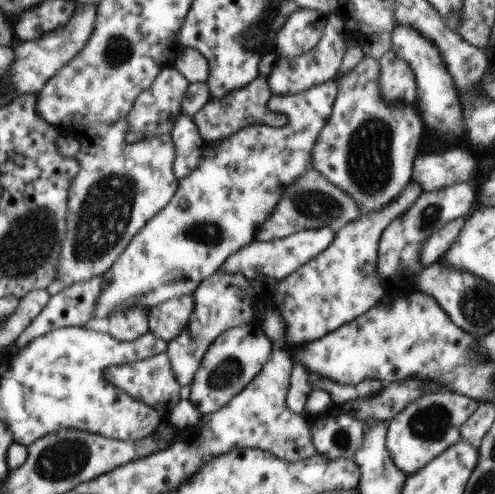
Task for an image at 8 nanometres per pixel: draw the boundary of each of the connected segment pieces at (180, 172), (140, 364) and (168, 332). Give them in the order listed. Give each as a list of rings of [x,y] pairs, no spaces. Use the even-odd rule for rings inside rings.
[[[182,115],[178,116],[172,126],[170,138],[176,151],[172,172],[178,180],[182,180],[198,166],[204,141],[200,138],[192,117]]]
[[[161,352],[160,354],[132,362],[132,364],[124,364],[124,366],[112,366],[104,372],[104,378],[114,384],[118,390],[130,394],[134,400],[140,400],[148,406],[152,406],[156,412],[169,415],[180,399],[180,384],[172,372],[172,364],[168,358],[168,352]]]
[[[193,294],[166,300],[149,310],[149,332],[167,343],[178,341],[183,338],[192,312]]]

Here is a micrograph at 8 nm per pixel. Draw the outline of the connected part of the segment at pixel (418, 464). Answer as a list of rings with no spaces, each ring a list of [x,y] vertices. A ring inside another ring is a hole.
[[[440,390],[408,404],[388,422],[386,446],[396,468],[404,474],[414,474],[460,441],[460,426],[474,414],[478,405],[478,401],[450,390]]]

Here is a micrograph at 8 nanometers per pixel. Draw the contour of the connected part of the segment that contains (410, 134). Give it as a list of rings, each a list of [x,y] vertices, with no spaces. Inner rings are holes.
[[[364,54],[362,60],[358,62],[352,71],[342,76],[336,76],[334,82],[336,82],[337,94],[333,104],[332,114],[330,115],[328,124],[320,131],[320,136],[318,136],[318,140],[316,140],[314,148],[312,148],[312,154],[310,154],[310,156],[312,156],[312,166],[314,166],[314,169],[317,171],[320,171],[321,174],[326,177],[326,180],[330,180],[336,188],[340,188],[340,190],[346,192],[352,200],[356,200],[356,204],[358,204],[358,208],[360,208],[360,214],[364,216],[364,214],[368,214],[368,212],[378,212],[378,210],[386,208],[388,204],[392,204],[392,202],[396,200],[398,192],[402,192],[402,190],[408,186],[408,182],[411,182],[412,172],[414,172],[413,164],[418,154],[418,148],[420,148],[420,142],[426,142],[424,140],[426,130],[423,125],[422,116],[420,116],[416,106],[410,106],[410,104],[408,104],[408,106],[402,106],[402,104],[386,104],[386,102],[384,102],[382,92],[380,92],[380,60],[370,58],[370,56]]]

